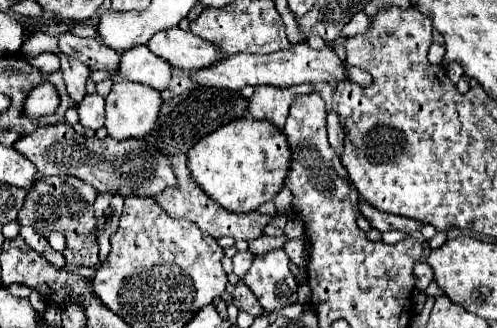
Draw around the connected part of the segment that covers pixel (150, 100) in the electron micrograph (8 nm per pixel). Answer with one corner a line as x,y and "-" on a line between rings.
128,80
114,82
110,94
104,100
106,100
106,122
104,122
104,126
108,128
108,134
116,140
146,136
150,130
154,130
154,124
158,122
158,112
162,108
162,96
158,90
144,86
144,84
128,82

